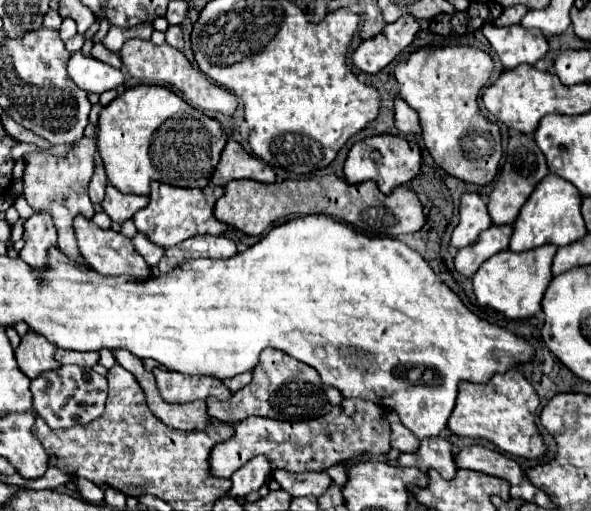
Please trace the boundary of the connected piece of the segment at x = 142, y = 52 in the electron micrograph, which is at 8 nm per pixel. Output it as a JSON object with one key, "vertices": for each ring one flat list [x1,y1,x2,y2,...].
{"vertices":[[132,38,122,46,120,60,122,60,124,68,130,72,130,76,134,76,134,78,138,78,142,82,154,82,154,84,162,84,166,88,172,88,174,92,184,94,184,100,192,108,198,108,202,112,212,110,212,112,222,112,226,116,232,116,236,106,238,106,238,100,230,90,226,90,226,88,218,86,216,82,212,82,200,68,194,68,180,50,176,50,176,48,168,46,168,44,154,46,150,40]]}

